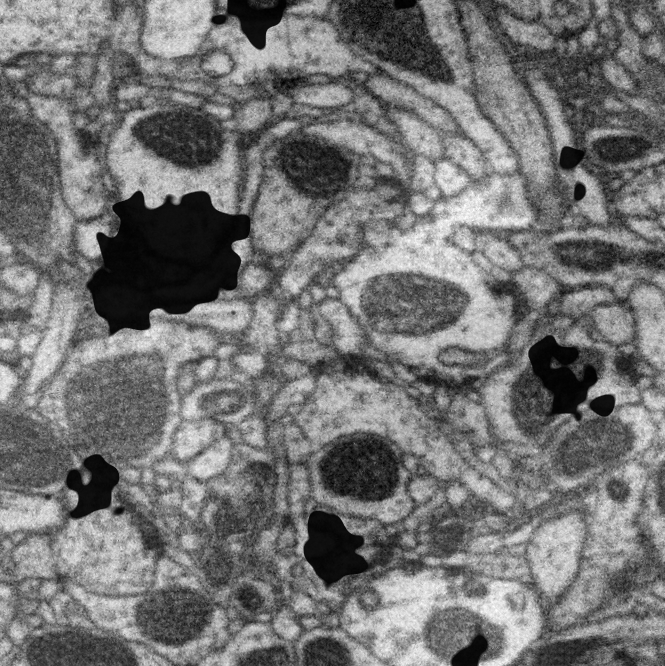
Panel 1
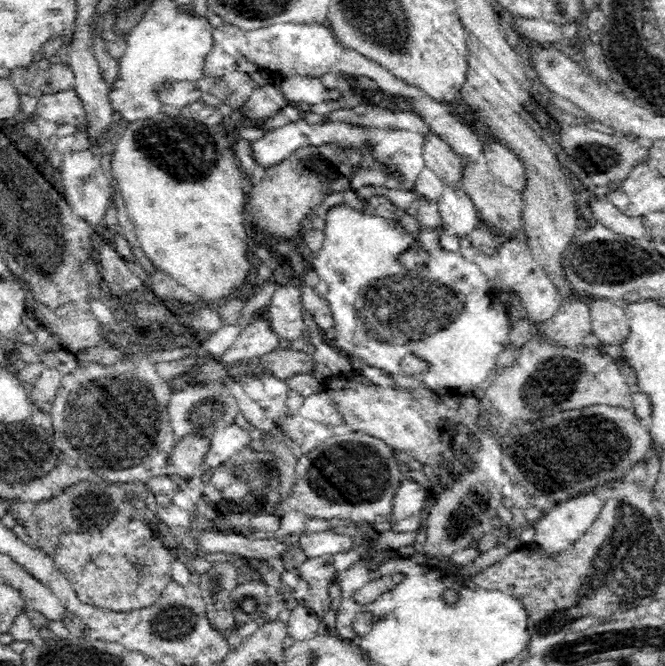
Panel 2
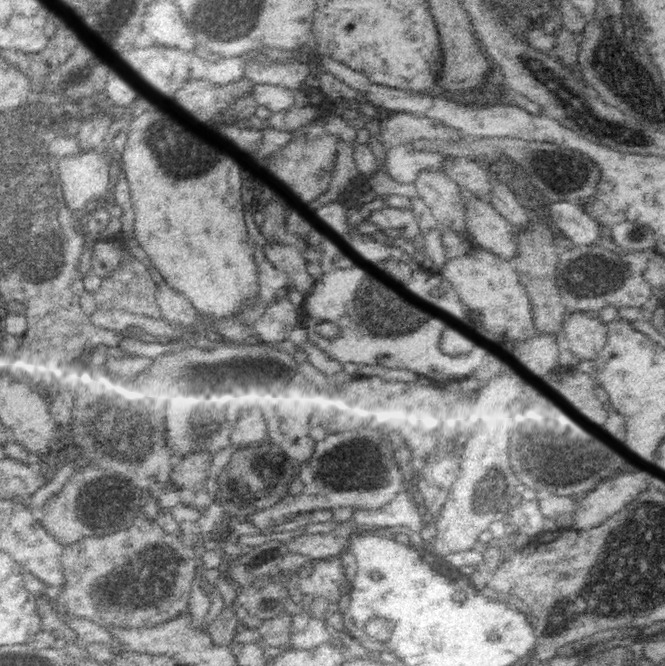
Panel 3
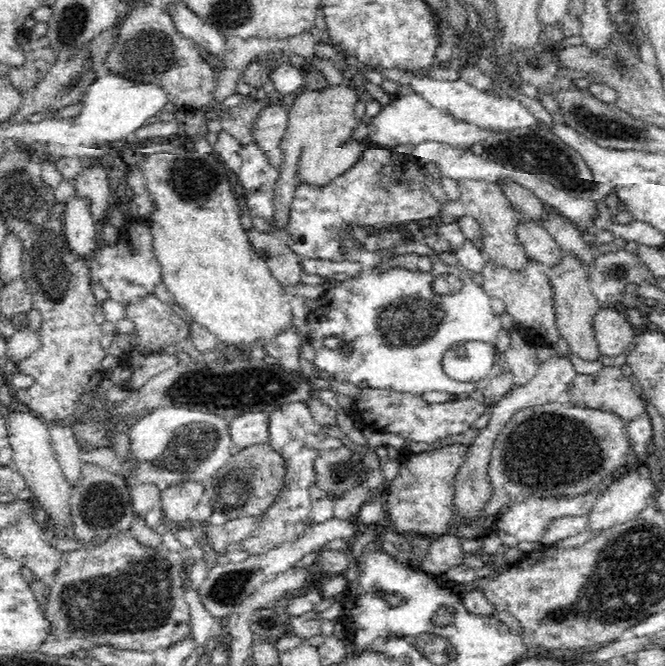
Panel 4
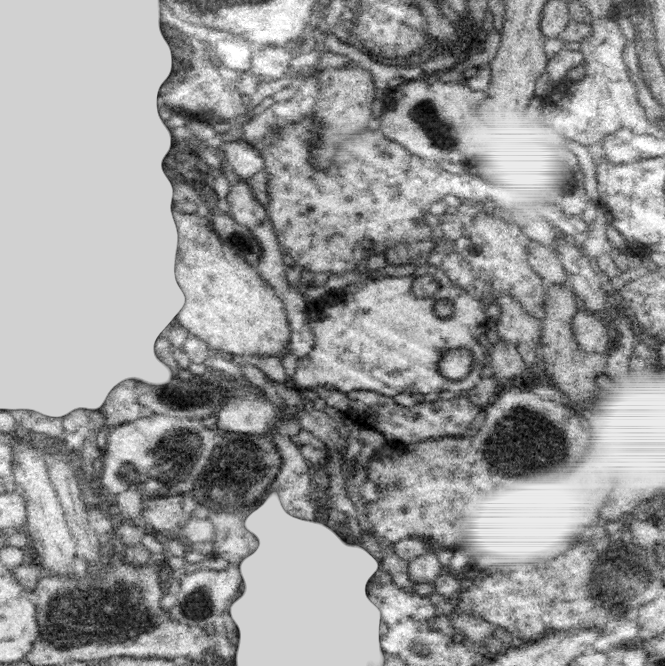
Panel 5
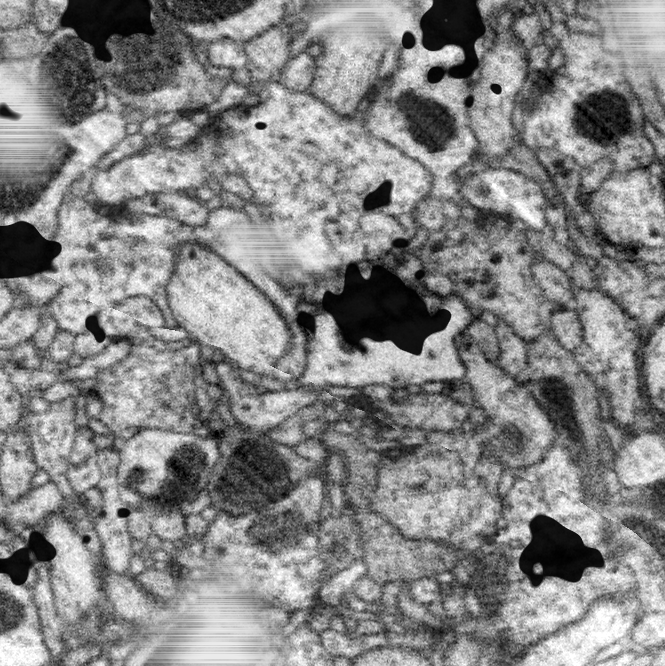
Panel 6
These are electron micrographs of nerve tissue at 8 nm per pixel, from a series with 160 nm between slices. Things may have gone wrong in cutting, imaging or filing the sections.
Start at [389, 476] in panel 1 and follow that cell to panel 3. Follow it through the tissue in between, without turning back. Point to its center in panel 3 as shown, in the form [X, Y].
[359, 471]

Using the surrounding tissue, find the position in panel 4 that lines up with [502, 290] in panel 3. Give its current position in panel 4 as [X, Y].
[533, 280]

